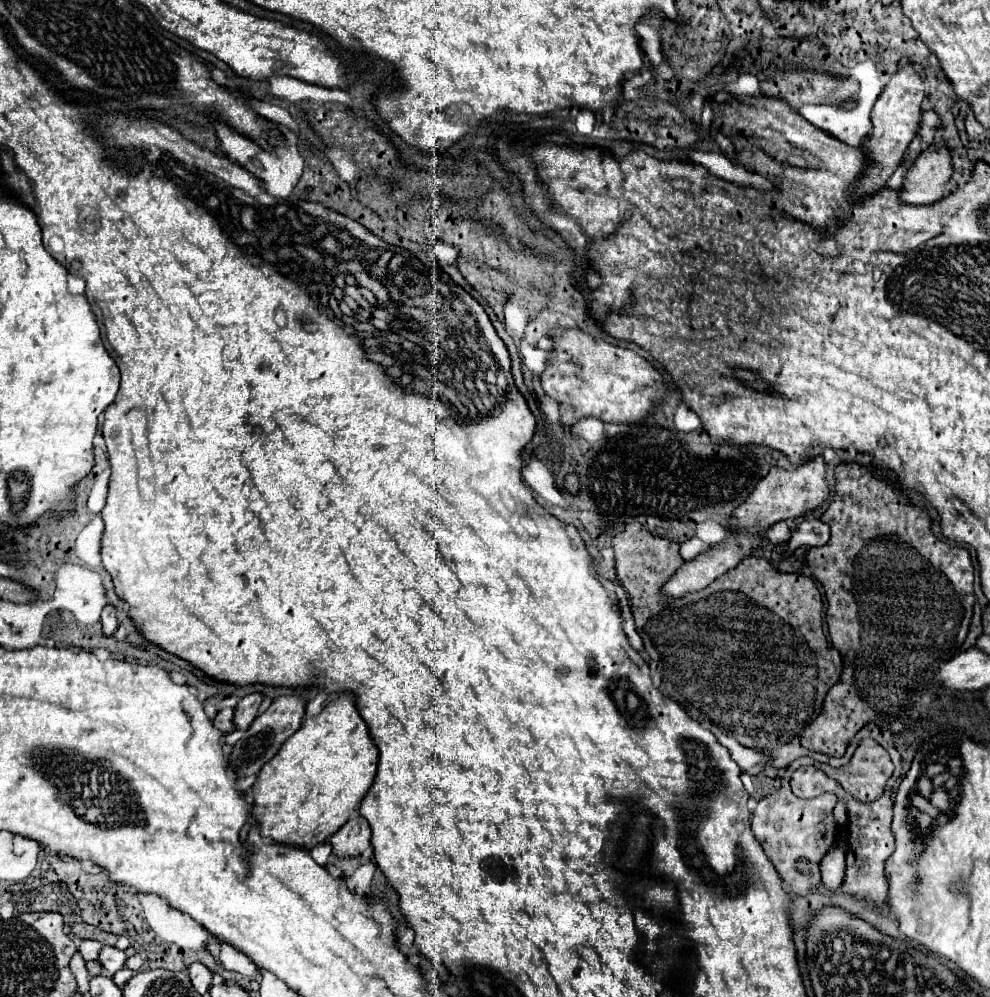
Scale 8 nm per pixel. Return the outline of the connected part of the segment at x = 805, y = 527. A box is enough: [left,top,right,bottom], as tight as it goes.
[788,520,830,550]

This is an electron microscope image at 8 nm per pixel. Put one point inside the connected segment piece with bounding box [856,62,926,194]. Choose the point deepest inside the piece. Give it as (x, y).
(896, 116)

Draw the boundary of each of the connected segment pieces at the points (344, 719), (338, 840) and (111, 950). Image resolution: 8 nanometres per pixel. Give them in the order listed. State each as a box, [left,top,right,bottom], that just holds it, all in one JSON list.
[[254,692,378,848],[330,816,370,856],[98,946,128,974]]

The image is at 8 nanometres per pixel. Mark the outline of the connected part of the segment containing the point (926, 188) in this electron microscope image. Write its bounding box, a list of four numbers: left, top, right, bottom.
[902,142,954,204]

